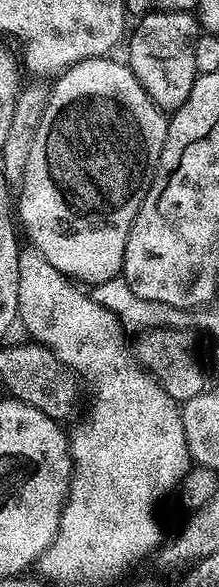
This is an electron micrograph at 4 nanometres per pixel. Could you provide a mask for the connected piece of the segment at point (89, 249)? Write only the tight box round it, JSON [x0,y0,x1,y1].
[16,56,167,284]

